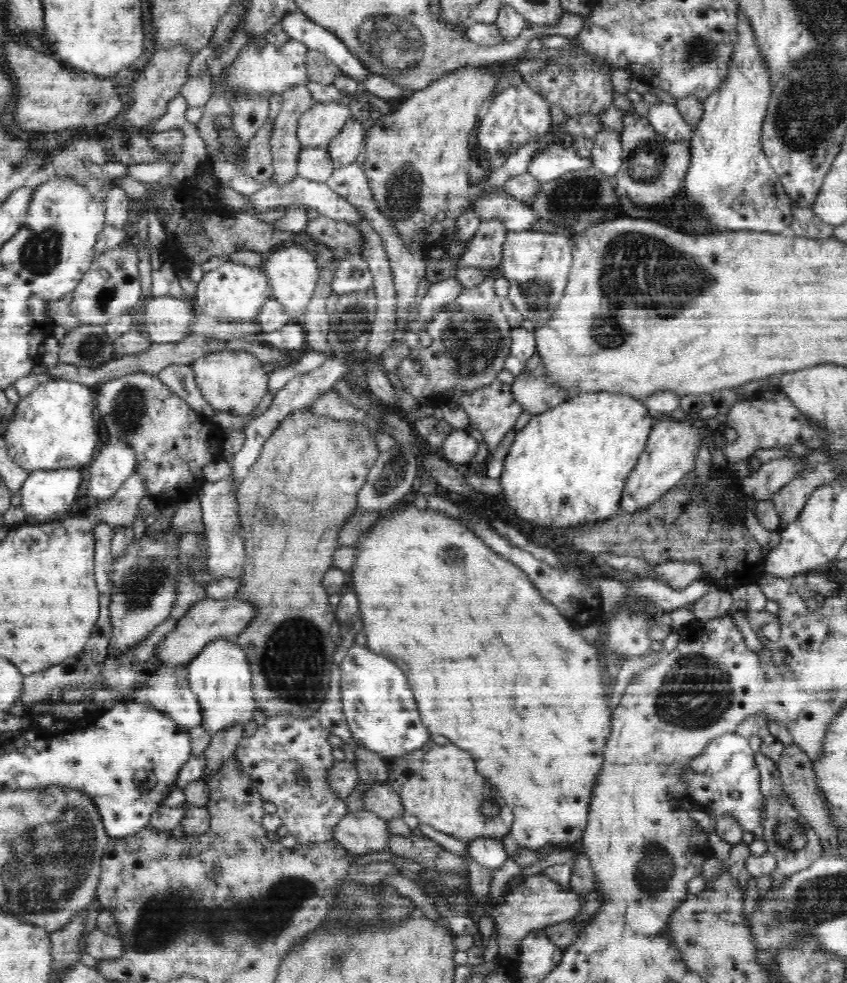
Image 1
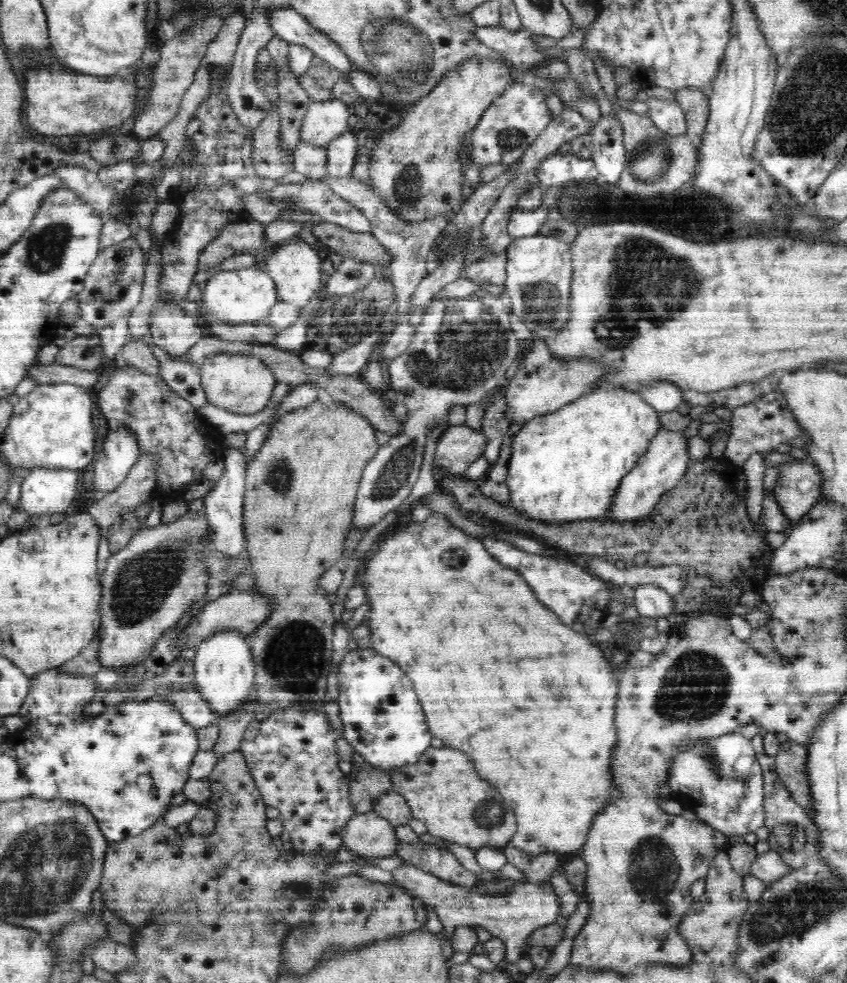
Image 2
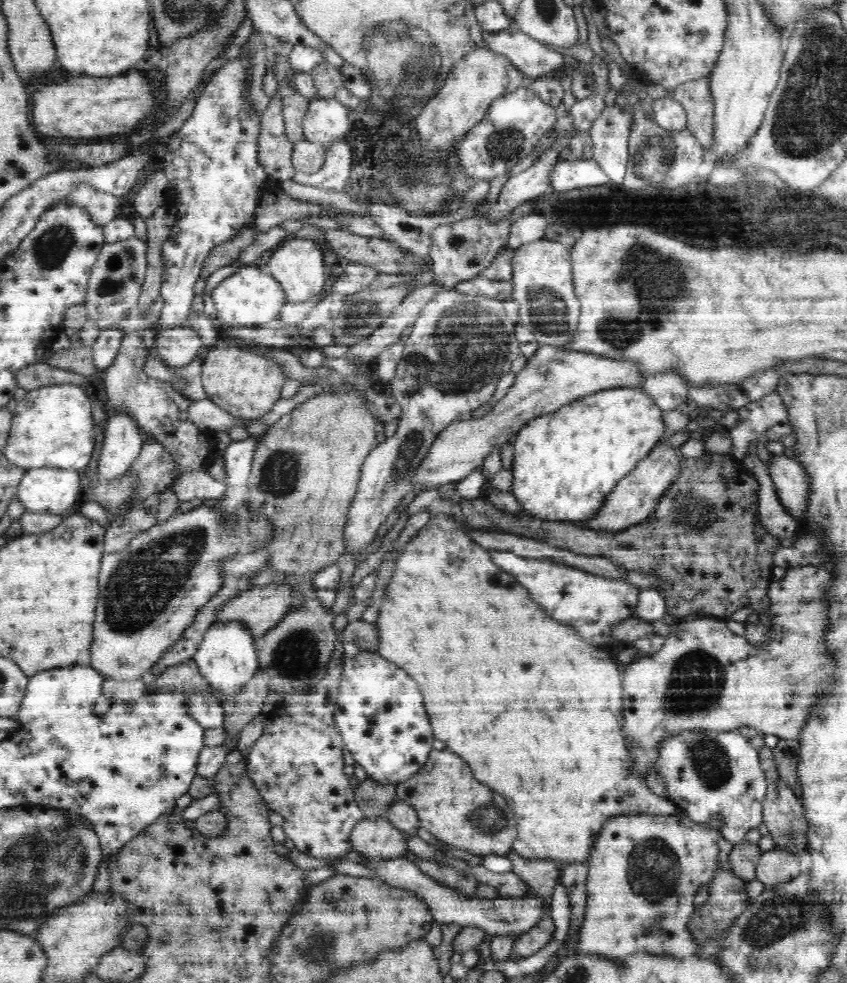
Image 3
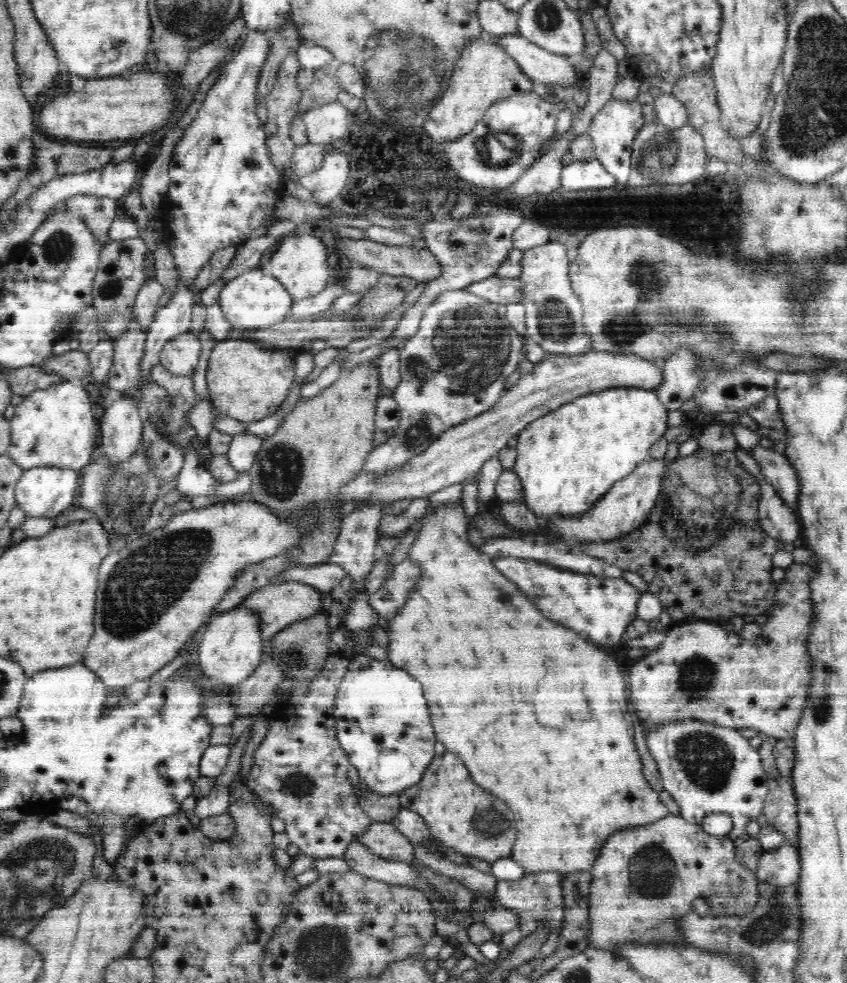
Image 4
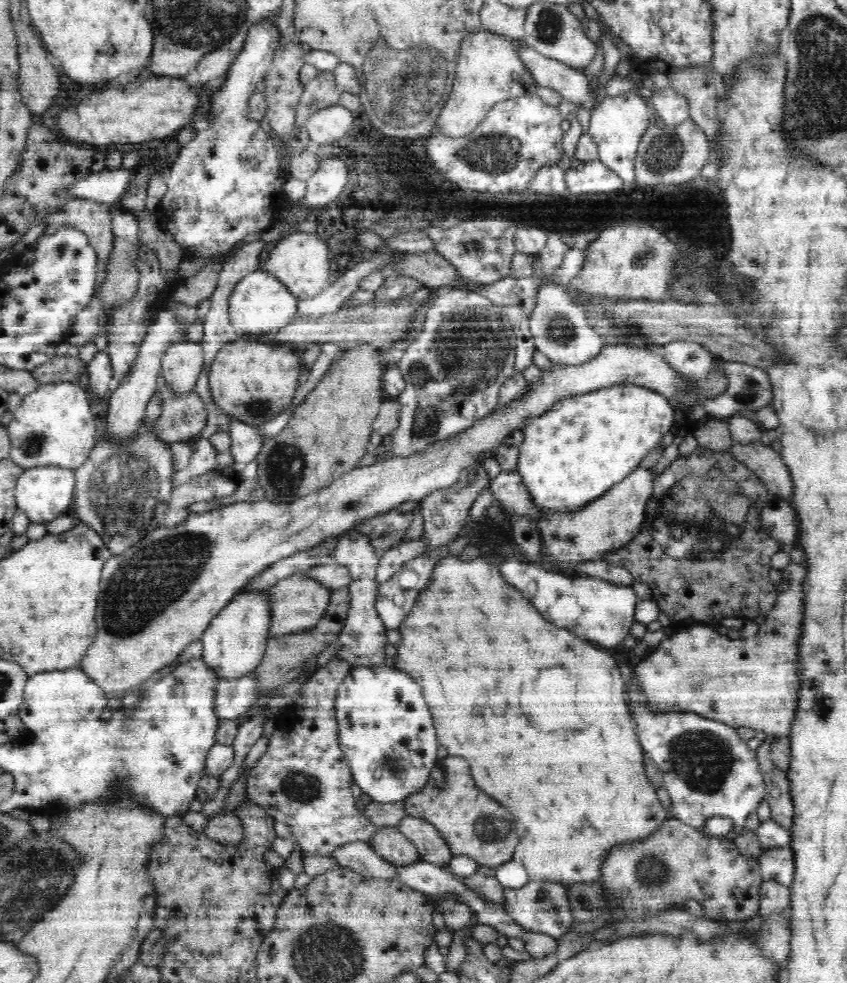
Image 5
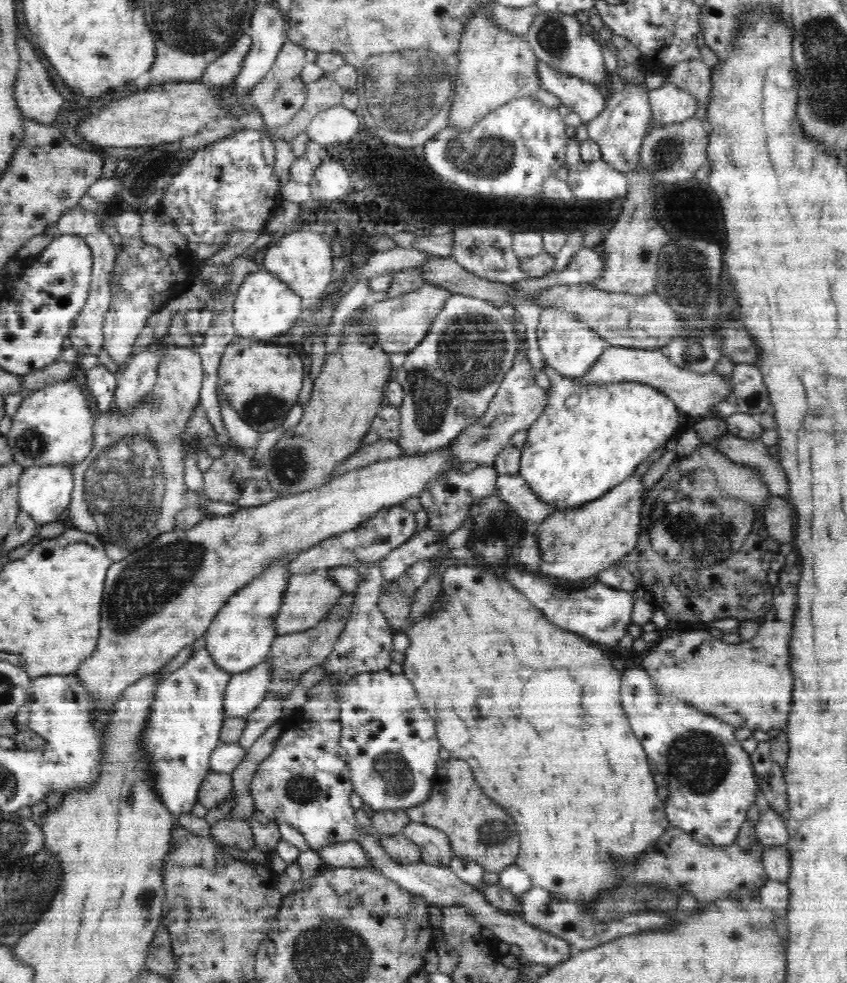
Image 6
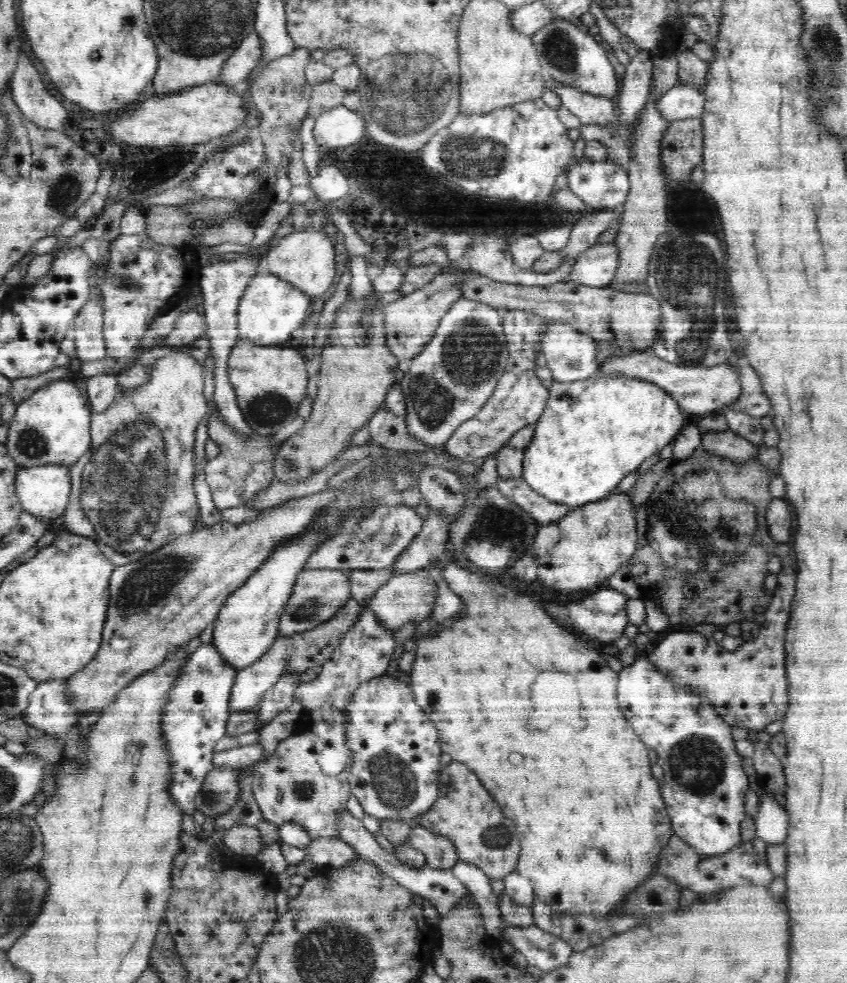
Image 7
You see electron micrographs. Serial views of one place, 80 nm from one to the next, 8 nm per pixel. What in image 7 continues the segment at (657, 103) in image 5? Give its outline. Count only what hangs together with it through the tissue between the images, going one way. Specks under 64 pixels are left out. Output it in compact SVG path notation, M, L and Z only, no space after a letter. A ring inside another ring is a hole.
M679 83L672 90L668 90L658 107L668 122L700 117L703 114L705 95L690 83Z

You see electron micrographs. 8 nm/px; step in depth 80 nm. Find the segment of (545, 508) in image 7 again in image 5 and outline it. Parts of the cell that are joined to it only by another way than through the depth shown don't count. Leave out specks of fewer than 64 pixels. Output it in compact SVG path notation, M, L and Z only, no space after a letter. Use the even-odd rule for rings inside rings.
M500 472L500 475L491 480L490 489L492 500L512 514L528 515L536 522L544 514L539 506L533 503L531 494L517 472Z

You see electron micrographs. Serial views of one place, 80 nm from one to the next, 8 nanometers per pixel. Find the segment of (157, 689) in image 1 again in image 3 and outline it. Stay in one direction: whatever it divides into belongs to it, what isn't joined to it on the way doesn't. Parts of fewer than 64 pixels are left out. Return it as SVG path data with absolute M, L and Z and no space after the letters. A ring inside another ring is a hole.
M210 692L189 693L187 713L204 729L220 727L224 720L224 708Z

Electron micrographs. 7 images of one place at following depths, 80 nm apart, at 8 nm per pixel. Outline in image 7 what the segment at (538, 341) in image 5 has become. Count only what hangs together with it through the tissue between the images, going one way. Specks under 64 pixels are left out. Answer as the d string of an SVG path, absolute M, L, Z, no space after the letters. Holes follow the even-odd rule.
M549 322L546 334L543 336L543 351L553 379L567 383L587 379L596 374L599 365L593 356L596 355L598 343L600 342L594 340L589 334L578 331L576 326Z

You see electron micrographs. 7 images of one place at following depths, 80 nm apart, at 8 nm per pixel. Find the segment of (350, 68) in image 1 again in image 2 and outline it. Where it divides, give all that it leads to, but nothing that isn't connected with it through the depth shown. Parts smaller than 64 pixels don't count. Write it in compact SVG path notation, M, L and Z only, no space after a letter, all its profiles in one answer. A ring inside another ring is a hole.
M280 7L268 10L265 16L268 17L268 25L272 25L273 35L280 37L280 40L309 48L345 76L353 72L354 65L340 49L340 45L312 27L302 14L296 12L296 9Z

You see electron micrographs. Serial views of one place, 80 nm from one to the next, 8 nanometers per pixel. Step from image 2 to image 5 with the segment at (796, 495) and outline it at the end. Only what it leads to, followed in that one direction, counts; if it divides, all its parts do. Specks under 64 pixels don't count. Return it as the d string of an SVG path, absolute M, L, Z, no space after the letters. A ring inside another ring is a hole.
M761 441L751 444L734 442L728 452L736 457L741 465L748 466L748 469L764 482L770 493L791 501L794 484L790 470L782 461L780 453L772 450L770 445L765 446Z

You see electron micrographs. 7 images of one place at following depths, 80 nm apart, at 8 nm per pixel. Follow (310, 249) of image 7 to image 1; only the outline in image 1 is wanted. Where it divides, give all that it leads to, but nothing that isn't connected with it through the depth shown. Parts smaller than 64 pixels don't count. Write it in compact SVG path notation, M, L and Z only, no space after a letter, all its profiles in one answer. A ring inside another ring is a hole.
M298 245L265 255L261 267L270 276L271 294L286 308L304 308L318 282L318 264L310 252Z

